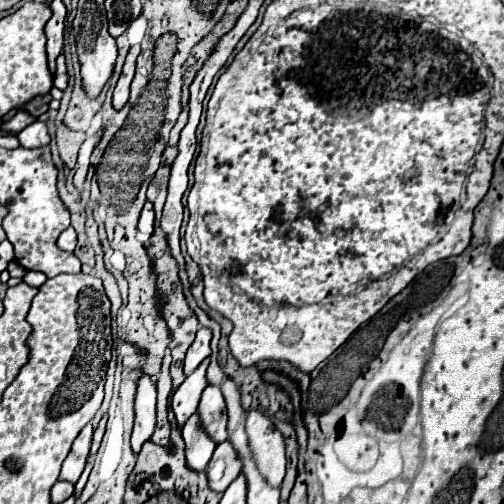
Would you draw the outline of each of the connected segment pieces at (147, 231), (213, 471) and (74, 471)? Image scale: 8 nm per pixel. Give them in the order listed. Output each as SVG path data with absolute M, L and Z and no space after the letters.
M145 202L143 210L141 210L141 216L139 216L137 230L139 230L143 236L151 236L151 234L153 234L153 220L155 220L153 204L151 204L151 202Z
M229 440L217 444L215 454L205 470L209 488L217 494L223 494L225 488L237 478L241 472L241 462L237 462L237 454L233 454L233 448L229 446Z
M87 424L77 440L73 442L73 448L69 452L69 456L65 458L63 462L63 468L61 468L61 474L59 474L59 480L67 480L71 484L75 484L85 468L85 460L89 456L89 450L91 450L91 442L93 442L93 424Z

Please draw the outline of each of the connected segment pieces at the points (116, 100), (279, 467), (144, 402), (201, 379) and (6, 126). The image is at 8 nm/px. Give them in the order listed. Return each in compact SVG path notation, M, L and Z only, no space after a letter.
M133 46L127 54L127 60L125 60L125 66L123 66L123 72L119 76L119 82L113 90L113 108L123 108L123 104L129 100L129 84L133 80L133 74L135 74L135 60L139 56L139 46Z
M253 410L247 414L245 432L251 456L269 486L279 488L285 476L285 442L265 414Z
M143 374L137 380L137 388L135 388L135 424L133 424L133 434L131 434L131 446L133 446L135 454L141 450L143 442L149 440L153 434L155 396L157 396L157 388L155 388L151 376Z
M209 360L201 362L201 366L185 378L185 382L175 390L173 394L173 402L171 402L171 408L175 412L175 418L177 418L177 426L185 426L185 422L195 414L197 410L197 402L199 402L199 396L203 392L203 388L207 386L207 380L205 380L205 370L207 370L207 364Z
M17 110L17 114L9 120L9 122L3 122L1 124L1 130L5 132L11 132L11 134L19 134L25 126L29 126L31 122L35 122L35 118L27 112L27 110Z

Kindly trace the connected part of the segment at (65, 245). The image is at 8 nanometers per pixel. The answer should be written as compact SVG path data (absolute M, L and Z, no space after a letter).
M69 226L61 236L59 236L59 248L61 250L67 250L67 252L73 252L75 250L75 246L77 246L77 234L75 234L75 230Z

